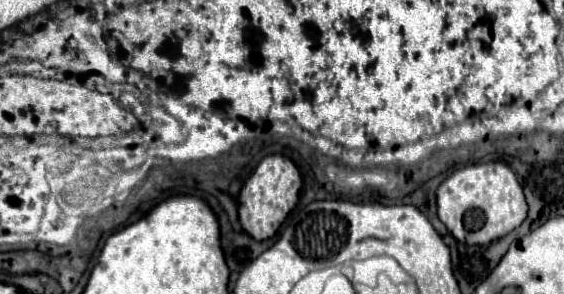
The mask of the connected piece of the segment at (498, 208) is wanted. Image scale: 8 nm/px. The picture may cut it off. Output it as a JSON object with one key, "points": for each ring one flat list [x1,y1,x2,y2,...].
{"points":[[505,162,471,164,453,172,437,190,437,214,449,232,465,242,487,246,497,238,503,238,527,218,527,202,523,188]]}

